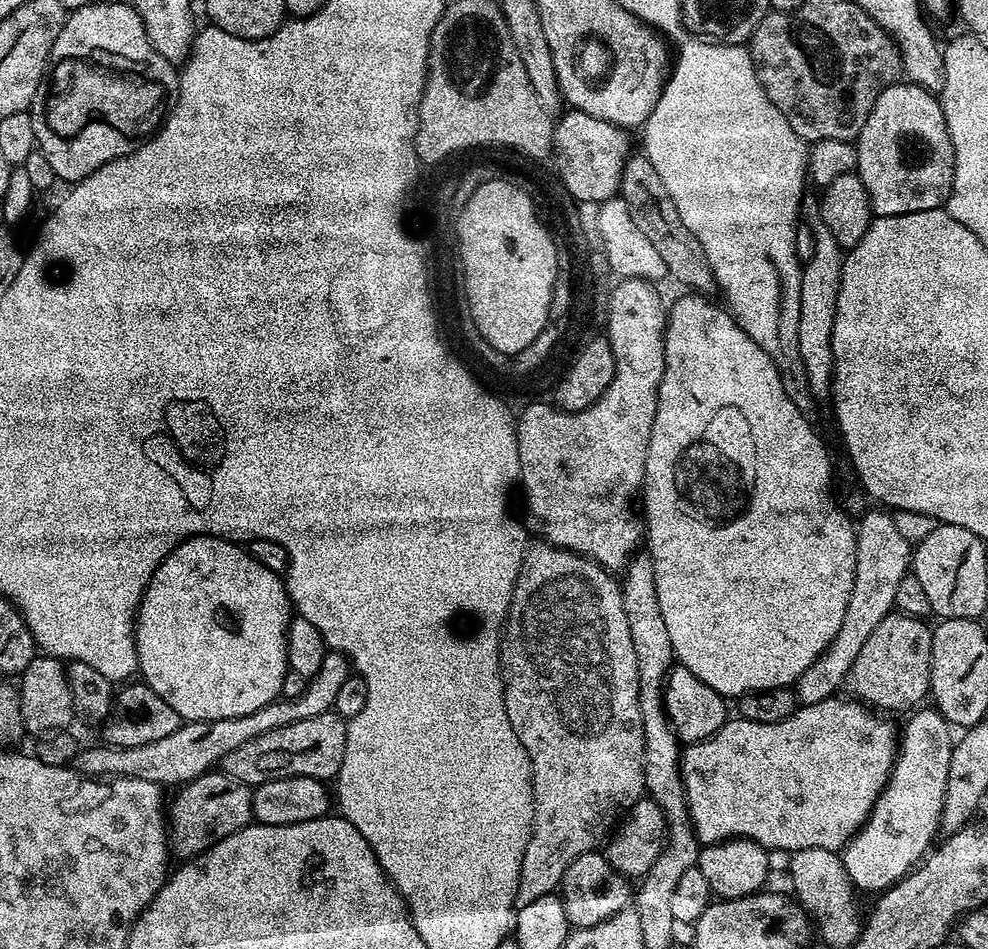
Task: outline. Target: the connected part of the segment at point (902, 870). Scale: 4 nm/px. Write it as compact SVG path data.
M932 706L921 707L908 718L898 736L896 765L892 767L887 786L872 808L868 821L842 849L842 859L853 885L859 891L861 888L871 894L892 887L917 867L933 847L936 832L941 831L946 782L950 778L953 729Z

